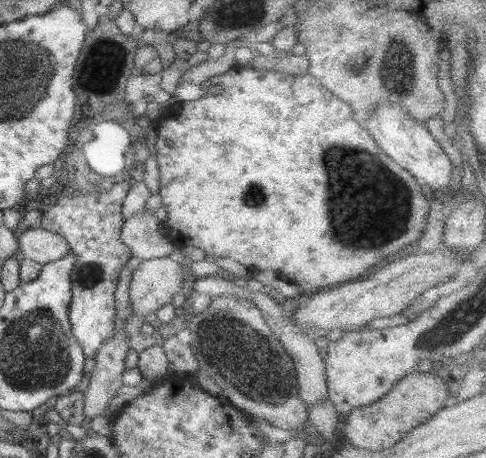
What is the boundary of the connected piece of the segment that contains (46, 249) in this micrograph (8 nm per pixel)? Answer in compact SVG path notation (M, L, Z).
M45 228L29 229L23 232L17 240L18 256L37 262L41 266L61 260L70 251L65 238Z

